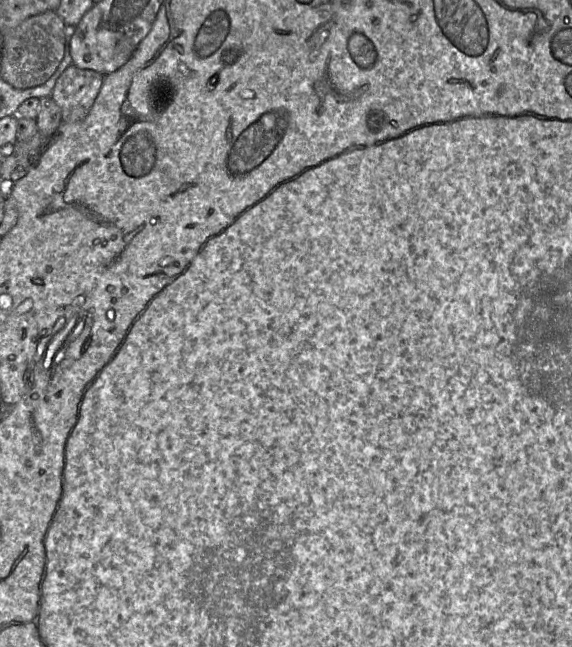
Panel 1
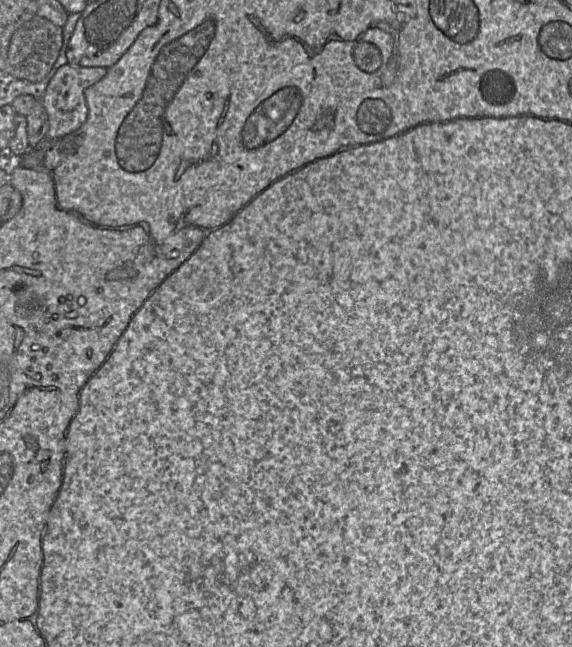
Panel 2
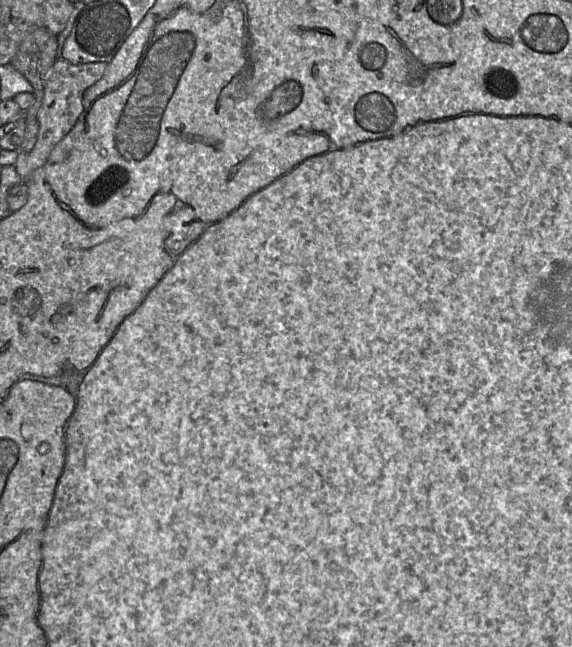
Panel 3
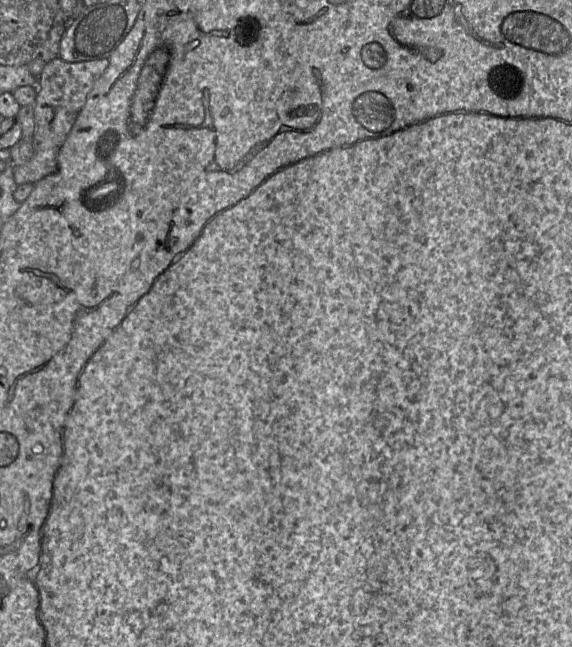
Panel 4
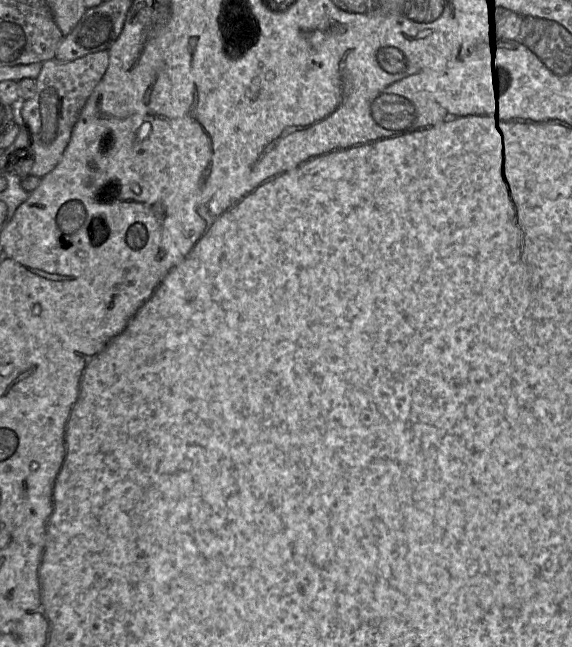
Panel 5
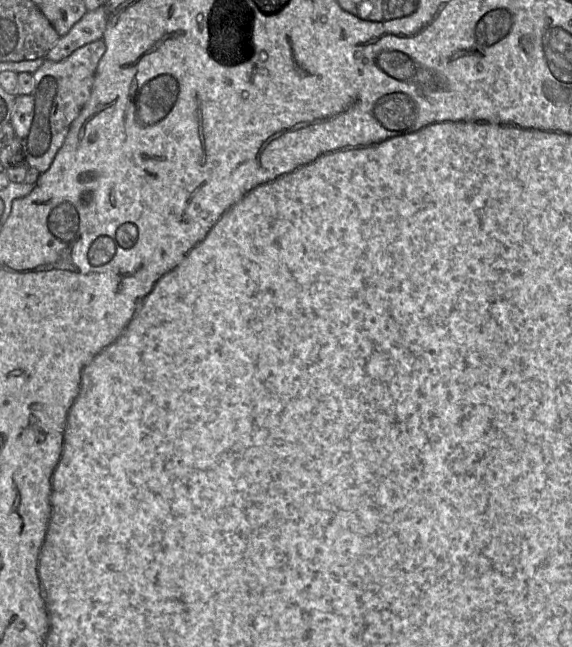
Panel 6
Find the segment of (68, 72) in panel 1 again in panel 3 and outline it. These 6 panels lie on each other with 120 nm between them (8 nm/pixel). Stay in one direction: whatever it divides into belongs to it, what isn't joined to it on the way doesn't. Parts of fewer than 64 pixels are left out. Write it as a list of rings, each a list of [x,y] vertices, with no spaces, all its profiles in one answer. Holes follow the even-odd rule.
[[[58,58],[50,68],[44,89],[44,98],[38,111],[38,137],[29,152],[19,152],[15,163],[20,181],[25,181],[38,168],[42,167],[53,148],[70,132],[83,110],[83,94],[87,88],[95,84],[103,76],[106,62],[88,62],[72,64]]]

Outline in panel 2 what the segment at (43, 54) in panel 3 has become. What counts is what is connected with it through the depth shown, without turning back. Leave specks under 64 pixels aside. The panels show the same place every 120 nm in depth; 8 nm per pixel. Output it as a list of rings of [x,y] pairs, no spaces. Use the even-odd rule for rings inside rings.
[[[34,17],[20,26],[13,34],[5,71],[10,75],[30,82],[40,82],[53,68],[63,43],[63,29],[50,20]]]

